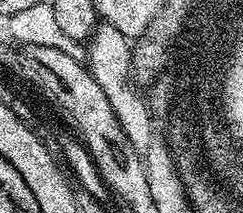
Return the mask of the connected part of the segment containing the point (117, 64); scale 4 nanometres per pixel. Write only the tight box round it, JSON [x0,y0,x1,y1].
[87,23,153,150]

